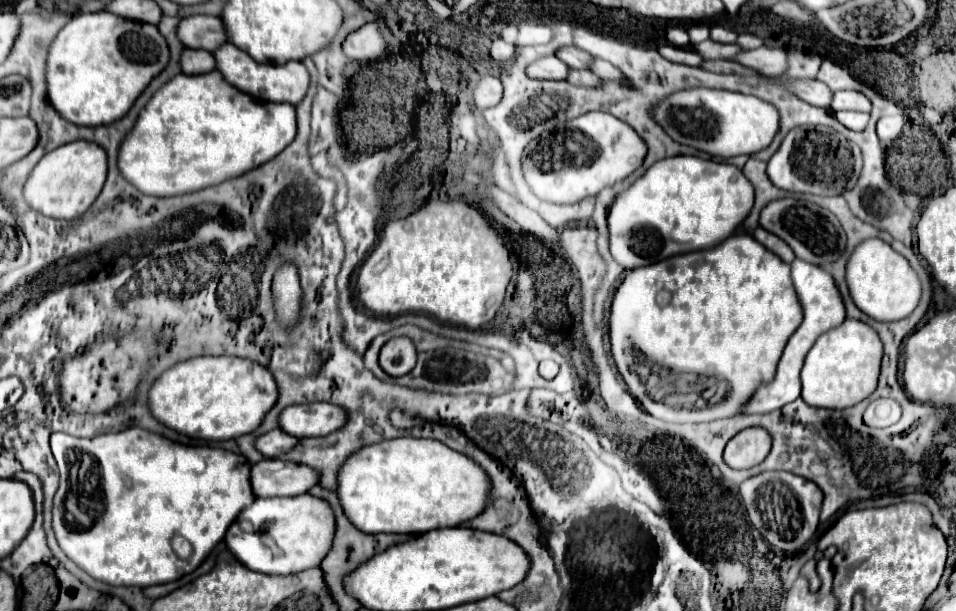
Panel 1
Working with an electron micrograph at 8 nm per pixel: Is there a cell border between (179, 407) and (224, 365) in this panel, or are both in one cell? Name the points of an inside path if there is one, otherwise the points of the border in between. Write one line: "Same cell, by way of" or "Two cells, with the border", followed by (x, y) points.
Same cell, by way of (200, 402), (211, 391)

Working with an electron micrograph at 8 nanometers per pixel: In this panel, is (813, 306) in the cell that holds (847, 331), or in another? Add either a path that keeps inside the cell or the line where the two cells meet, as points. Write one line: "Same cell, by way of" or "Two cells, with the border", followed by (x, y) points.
Two cells, with the border (801, 396), (801, 371), (810, 348), (814, 346), (816, 340), (824, 332), (832, 330), (833, 327), (840, 326), (847, 317)

